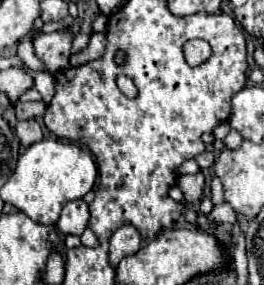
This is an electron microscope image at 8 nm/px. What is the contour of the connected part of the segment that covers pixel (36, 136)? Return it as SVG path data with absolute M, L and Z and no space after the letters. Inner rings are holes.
M26 119L26 121L18 121L16 125L16 137L20 139L20 143L24 147L42 141L42 127L36 123L36 119Z

